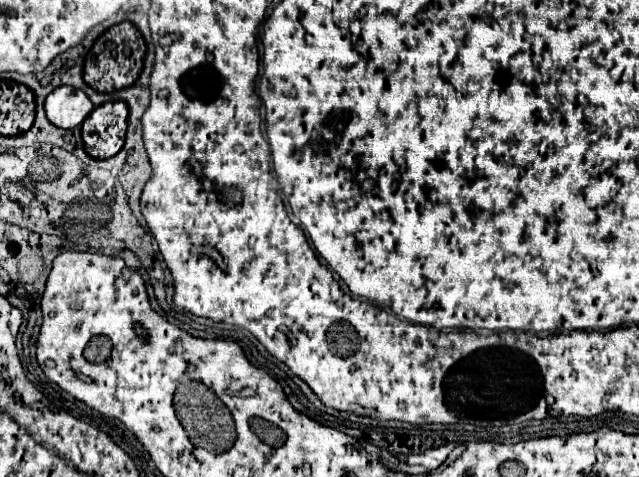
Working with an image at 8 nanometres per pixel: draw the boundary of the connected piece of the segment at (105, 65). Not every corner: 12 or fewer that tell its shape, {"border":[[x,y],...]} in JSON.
{"border":[[124,20],[108,28],[84,62],[88,86],[114,92],[134,84],[146,42]]}

